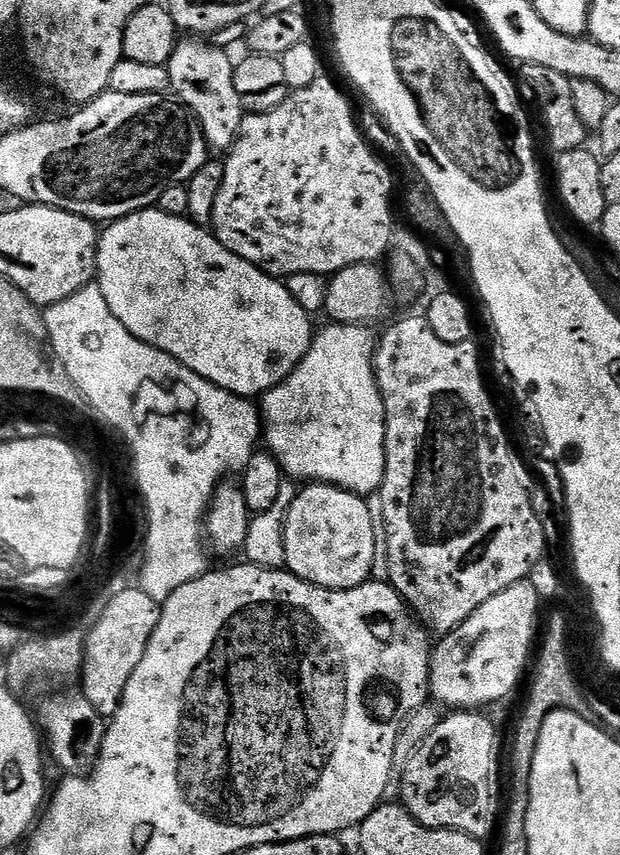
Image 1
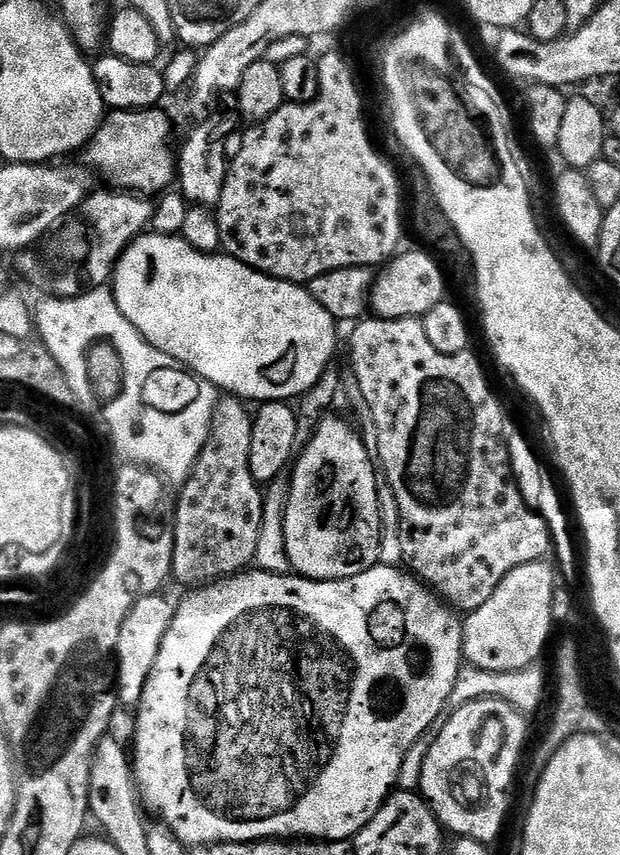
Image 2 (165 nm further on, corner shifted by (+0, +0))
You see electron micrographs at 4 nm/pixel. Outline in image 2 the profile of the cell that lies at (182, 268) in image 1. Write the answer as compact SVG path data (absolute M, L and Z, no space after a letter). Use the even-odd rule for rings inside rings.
M149 231L147 234L139 236L121 254L120 260L116 264L116 271L112 273L110 287L118 302L118 310L122 310L122 314L126 314L126 322L130 322L130 326L134 326L134 330L138 330L138 334L142 334L142 338L146 338L146 342L150 342L150 346L162 350L162 354L170 354L170 358L177 360L183 368L187 368L188 371L196 373L206 382L210 382L221 393L231 394L245 402L253 402L252 400L256 400L255 402L295 401L305 392L309 392L322 378L324 371L333 363L332 355L336 352L337 321L333 320L330 314L326 314L326 310L322 310L322 306L318 306L318 302L314 302L307 287L291 284L285 280L275 280L272 276L262 274L227 254L194 250L194 246L190 246L190 242L186 242L181 235L163 236Z

